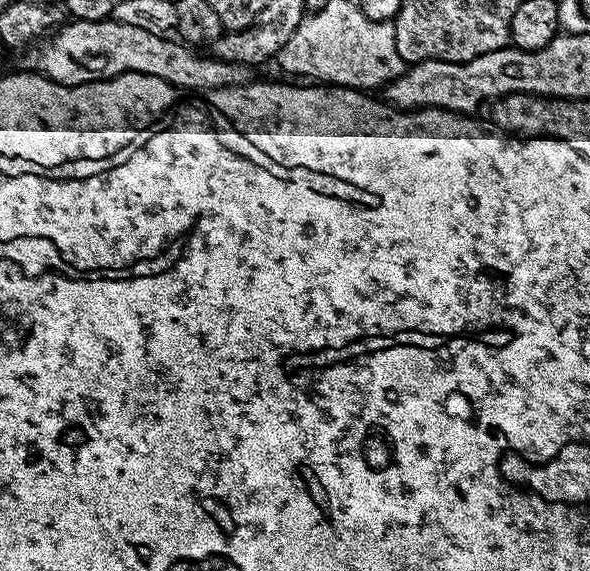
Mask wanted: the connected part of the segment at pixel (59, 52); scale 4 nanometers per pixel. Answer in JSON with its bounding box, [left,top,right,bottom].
[38,18,251,90]

